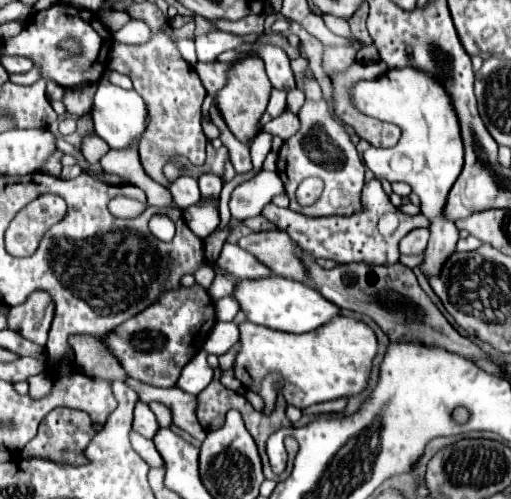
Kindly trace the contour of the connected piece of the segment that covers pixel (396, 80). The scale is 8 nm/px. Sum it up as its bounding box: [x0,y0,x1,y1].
[349,68,463,278]

